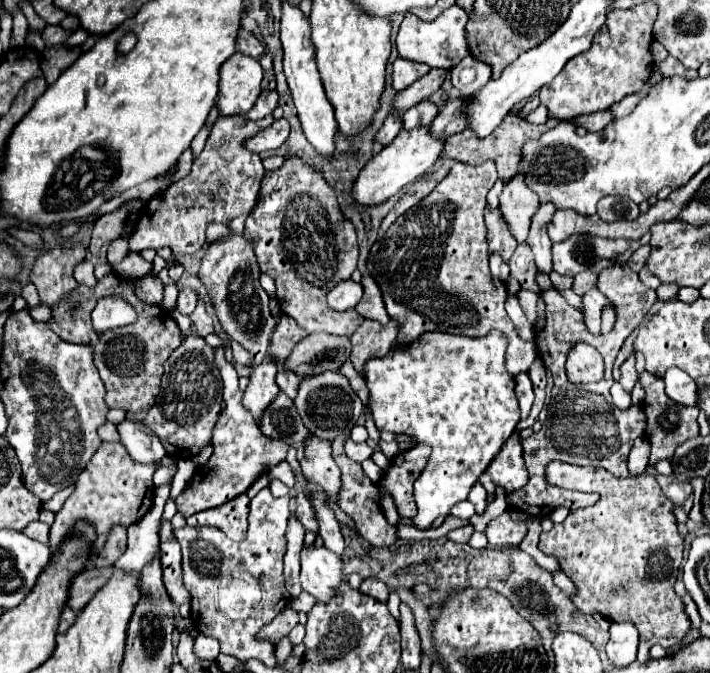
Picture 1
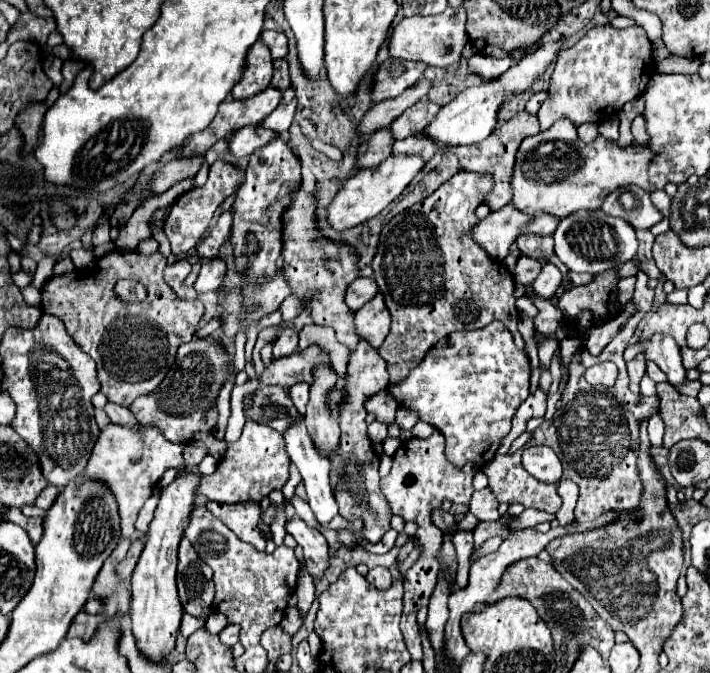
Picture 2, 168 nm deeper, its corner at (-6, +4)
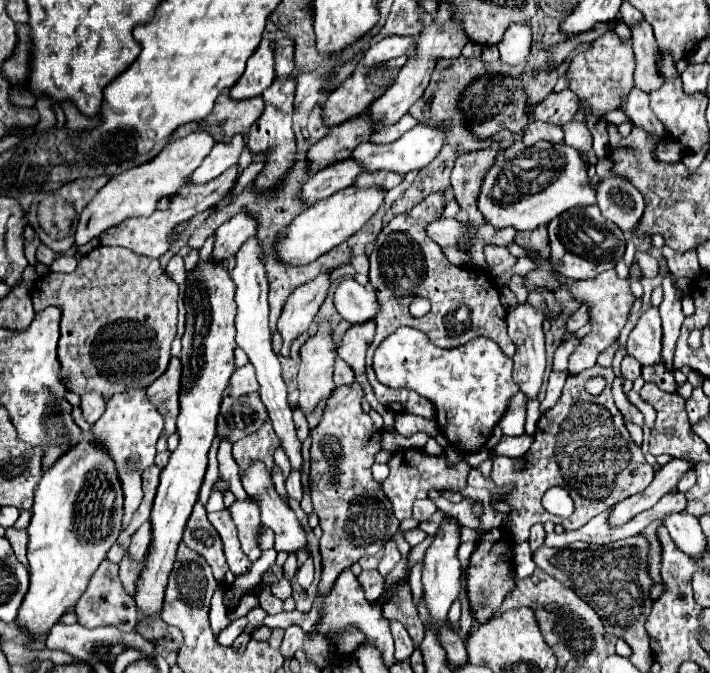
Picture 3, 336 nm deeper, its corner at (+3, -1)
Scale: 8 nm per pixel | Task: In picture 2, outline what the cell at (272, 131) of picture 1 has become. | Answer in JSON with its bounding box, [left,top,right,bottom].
[228,125,278,159]

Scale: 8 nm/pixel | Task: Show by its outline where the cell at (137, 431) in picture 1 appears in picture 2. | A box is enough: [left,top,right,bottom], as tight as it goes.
[104,401,138,427]

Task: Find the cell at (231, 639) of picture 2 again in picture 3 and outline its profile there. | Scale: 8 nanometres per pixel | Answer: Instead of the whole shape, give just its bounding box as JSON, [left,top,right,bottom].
[219,618,247,646]

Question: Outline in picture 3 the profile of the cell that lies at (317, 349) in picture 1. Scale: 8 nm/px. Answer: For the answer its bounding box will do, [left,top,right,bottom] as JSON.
[231,364,259,396]

